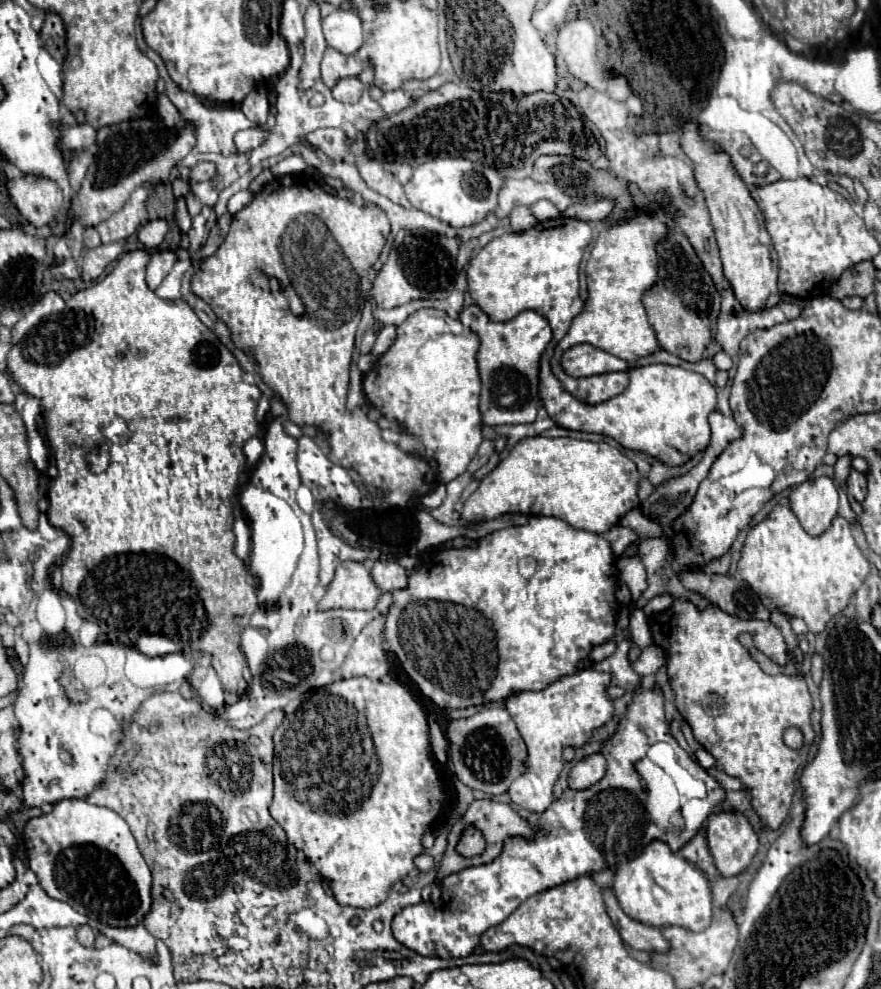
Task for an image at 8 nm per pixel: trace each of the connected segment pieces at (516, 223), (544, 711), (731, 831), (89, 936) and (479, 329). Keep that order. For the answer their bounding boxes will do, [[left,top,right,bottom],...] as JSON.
[[509,207,533,231],[505,669,613,813],[705,811,759,877],[77,925,95,947],[459,305,551,427]]

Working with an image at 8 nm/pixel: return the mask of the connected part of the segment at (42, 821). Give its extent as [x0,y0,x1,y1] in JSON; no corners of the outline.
[23,799,153,927]

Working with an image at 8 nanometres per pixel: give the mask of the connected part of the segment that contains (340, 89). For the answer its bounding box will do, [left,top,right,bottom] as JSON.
[331,77,363,103]

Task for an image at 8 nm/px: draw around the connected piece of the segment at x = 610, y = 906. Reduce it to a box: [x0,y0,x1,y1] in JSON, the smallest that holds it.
[603,891,671,953]

